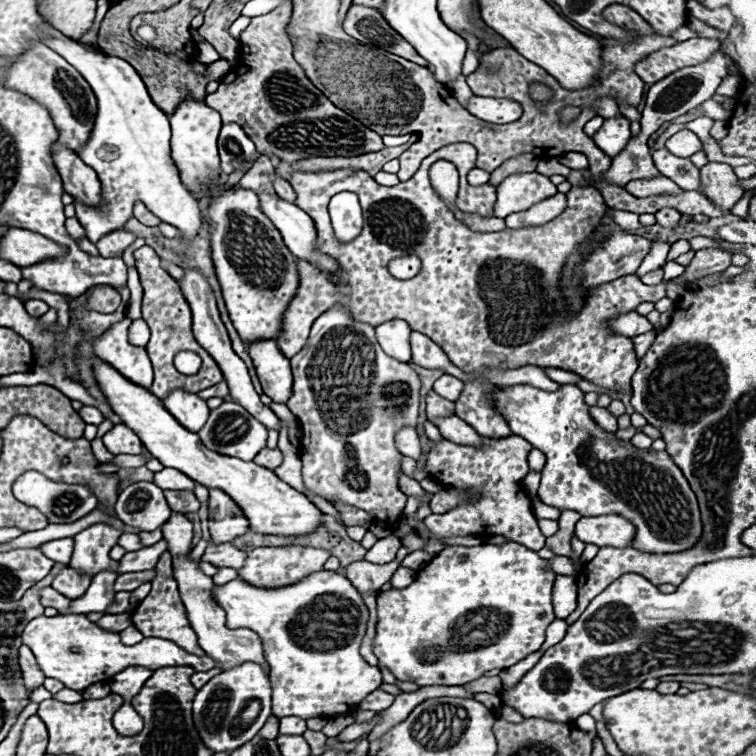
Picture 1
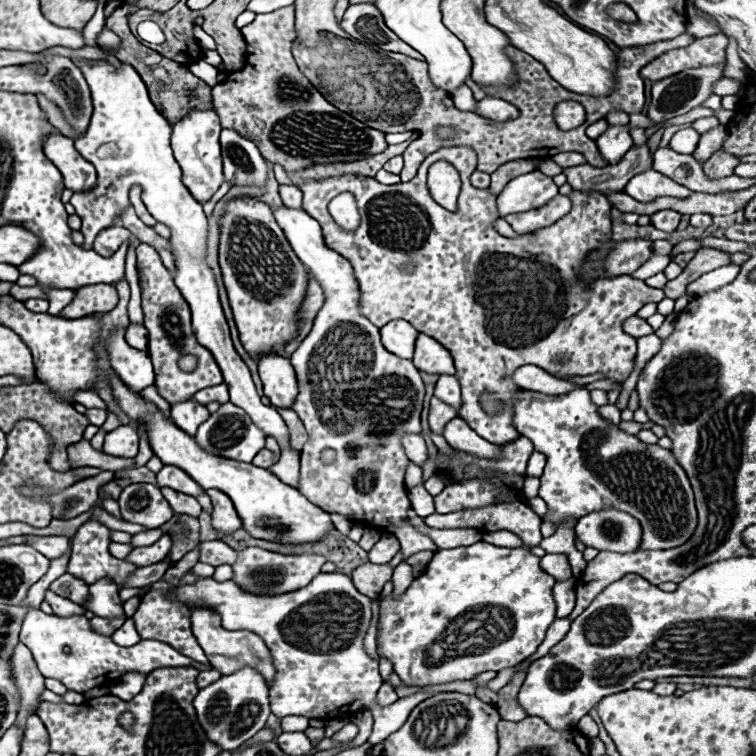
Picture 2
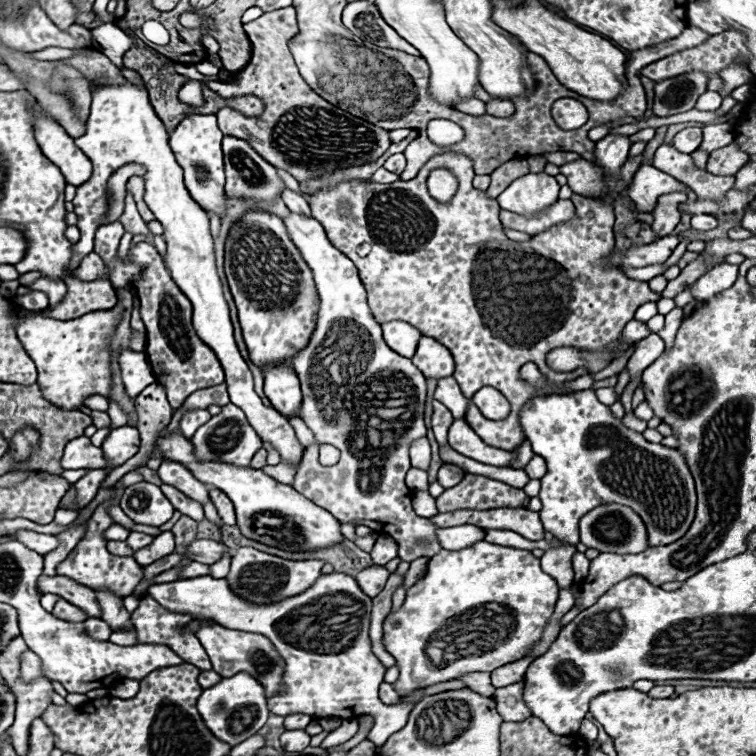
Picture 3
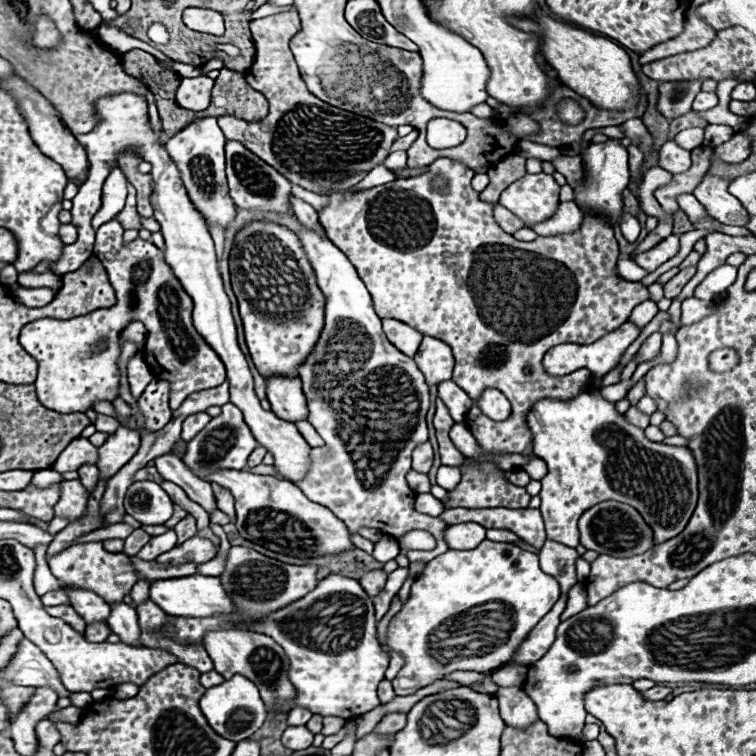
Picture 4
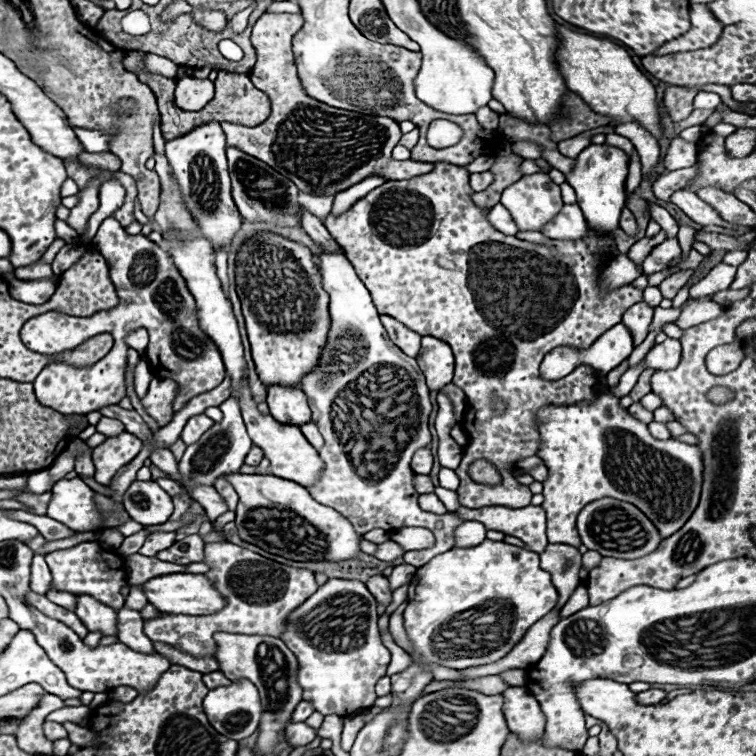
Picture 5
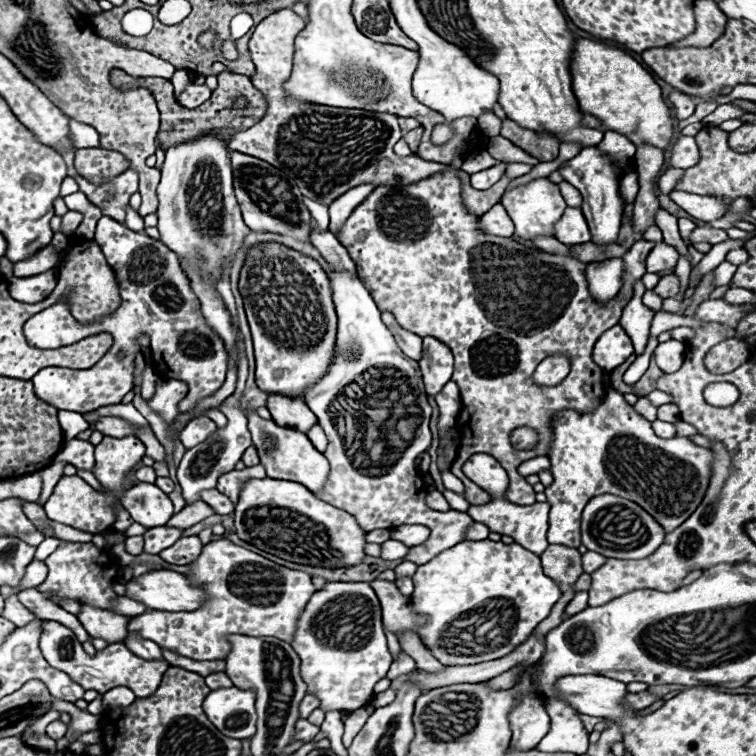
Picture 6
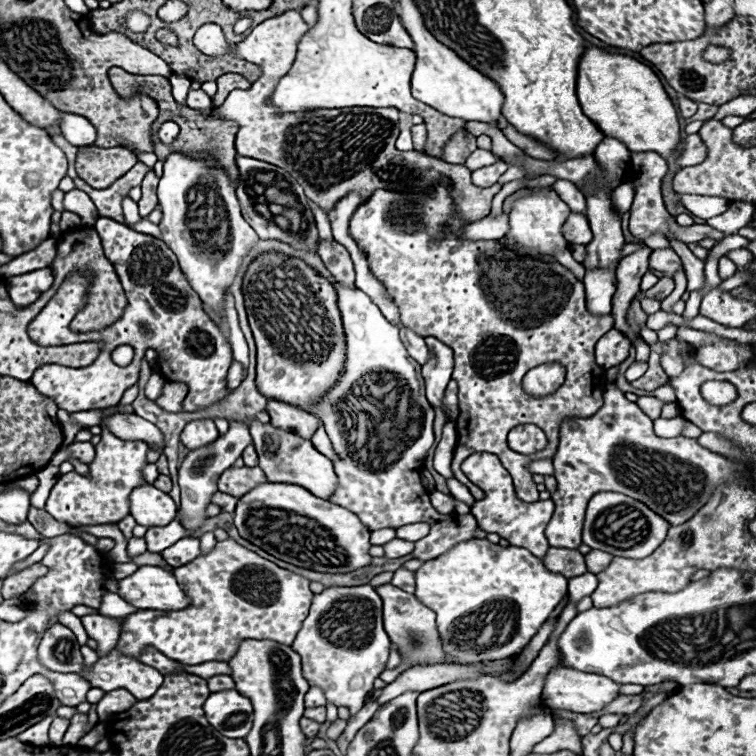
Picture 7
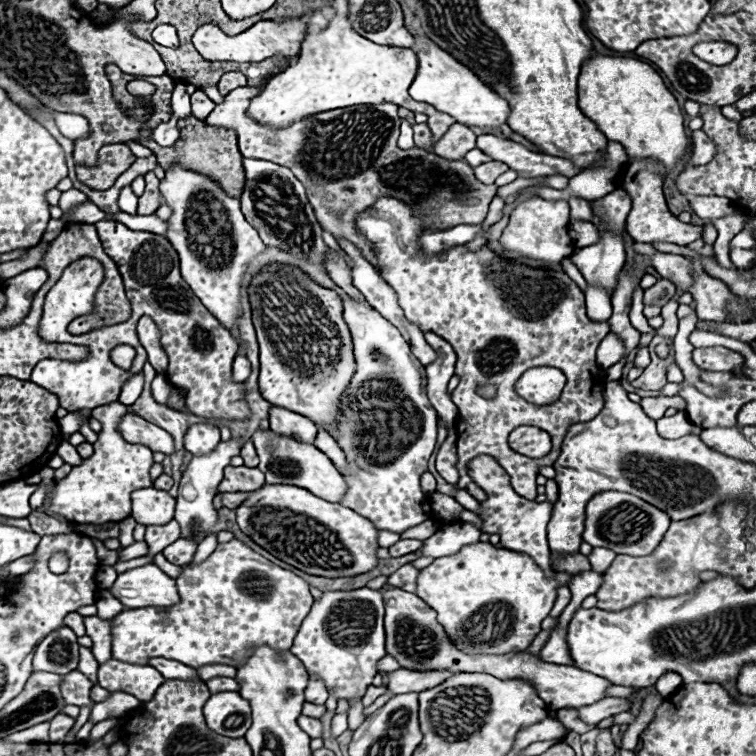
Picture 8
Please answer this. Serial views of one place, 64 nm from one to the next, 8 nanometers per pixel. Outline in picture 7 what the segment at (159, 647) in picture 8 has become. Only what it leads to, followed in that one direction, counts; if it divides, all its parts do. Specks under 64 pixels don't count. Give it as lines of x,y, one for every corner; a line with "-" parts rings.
224,540
218,542
206,556
198,556
192,562
180,566
174,570
182,590
190,596
190,606
182,610
138,610
134,614
128,614
122,618
122,630
120,640
116,644
116,650
120,654
126,654
128,658
140,658
140,650
144,646
152,646
154,650
162,652
164,656
182,662
182,664
202,664
202,662
228,662
238,652
238,646
242,640
272,640
282,642
290,646
296,638
296,632
302,626
302,620
308,616
308,606
312,602
312,592
308,588
310,580
284,570
270,560
264,560
256,552
240,546
238,542

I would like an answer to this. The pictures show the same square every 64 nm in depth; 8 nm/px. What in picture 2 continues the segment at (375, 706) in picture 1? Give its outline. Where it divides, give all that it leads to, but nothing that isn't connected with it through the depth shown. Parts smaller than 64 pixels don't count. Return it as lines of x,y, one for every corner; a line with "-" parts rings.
384,682
382,688
378,690
378,704
380,704
380,706
388,706
388,704
392,704
392,702
396,702
396,700
398,700
398,696
396,696
394,688
392,688
388,682

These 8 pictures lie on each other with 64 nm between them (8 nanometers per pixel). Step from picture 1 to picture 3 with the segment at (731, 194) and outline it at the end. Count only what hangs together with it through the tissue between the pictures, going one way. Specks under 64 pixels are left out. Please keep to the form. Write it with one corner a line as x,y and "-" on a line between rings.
736,142
718,148
710,154
708,160
708,172
712,174
736,174
744,164
748,162
748,154
744,150
740,150
740,146

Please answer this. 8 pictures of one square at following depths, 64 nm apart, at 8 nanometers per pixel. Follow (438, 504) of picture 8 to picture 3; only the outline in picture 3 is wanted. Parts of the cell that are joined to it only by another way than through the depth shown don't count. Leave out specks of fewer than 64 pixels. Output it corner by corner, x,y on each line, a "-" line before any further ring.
414,492
412,504
414,504
414,510
416,510
416,514
418,514
418,516
432,518
432,516
436,516
436,514
438,514
436,498
432,498
428,492

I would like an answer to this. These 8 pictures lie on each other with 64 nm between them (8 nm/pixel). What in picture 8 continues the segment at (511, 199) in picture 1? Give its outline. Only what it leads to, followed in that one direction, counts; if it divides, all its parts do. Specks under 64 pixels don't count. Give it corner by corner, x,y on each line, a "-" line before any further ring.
530,198
518,204
510,214
510,222
500,236
500,246
506,252
516,252
516,256
540,262
542,266
560,264
560,260
568,258
574,252
572,240
568,236
568,222
568,202
548,202
542,198

